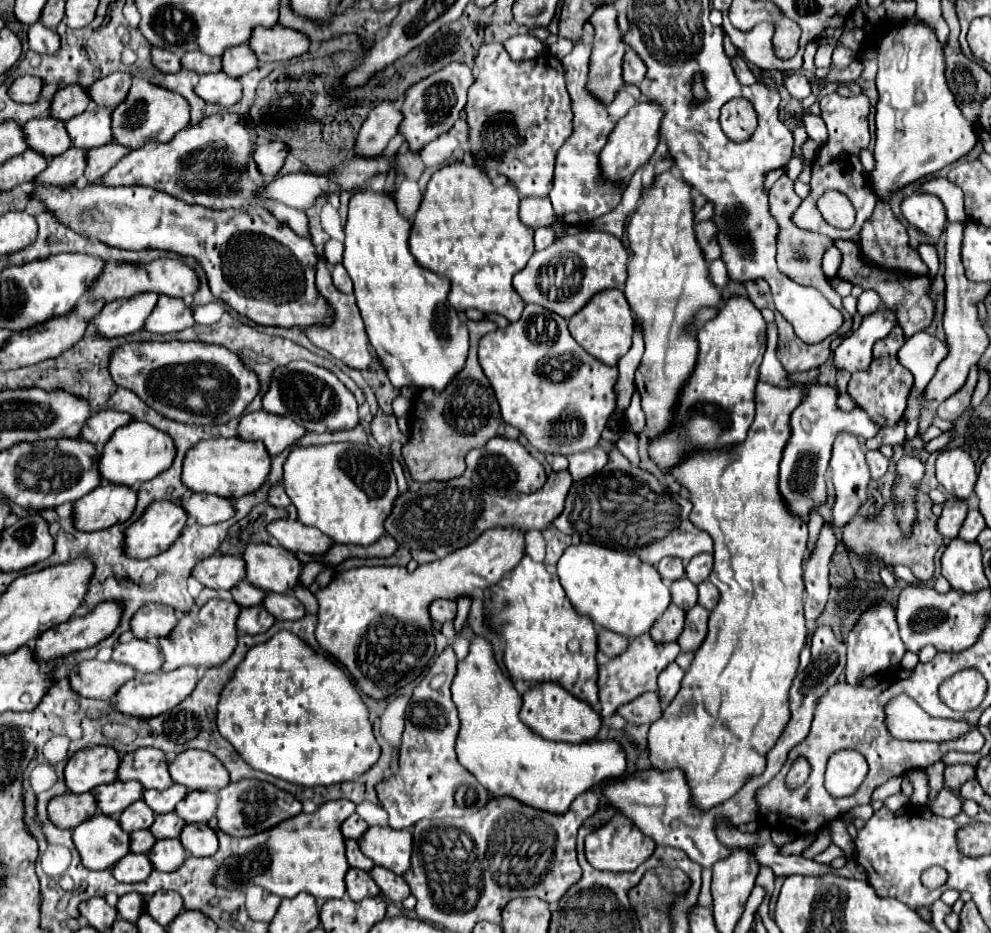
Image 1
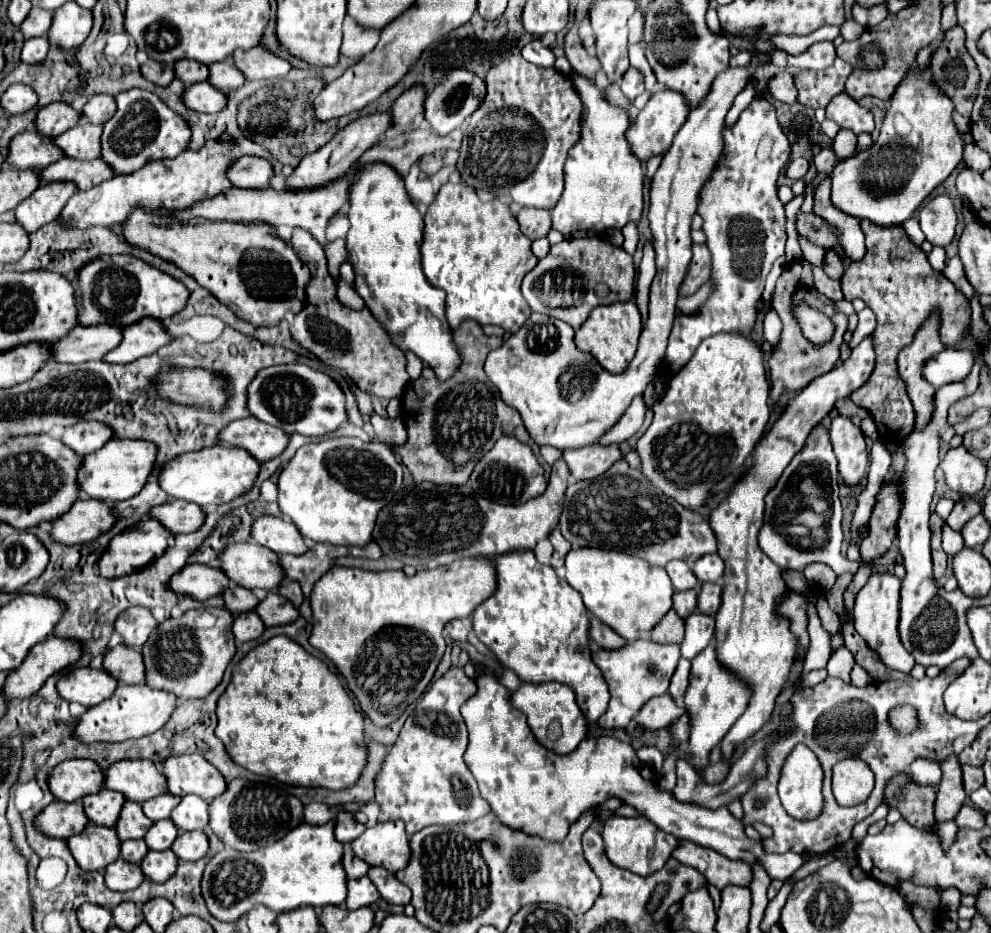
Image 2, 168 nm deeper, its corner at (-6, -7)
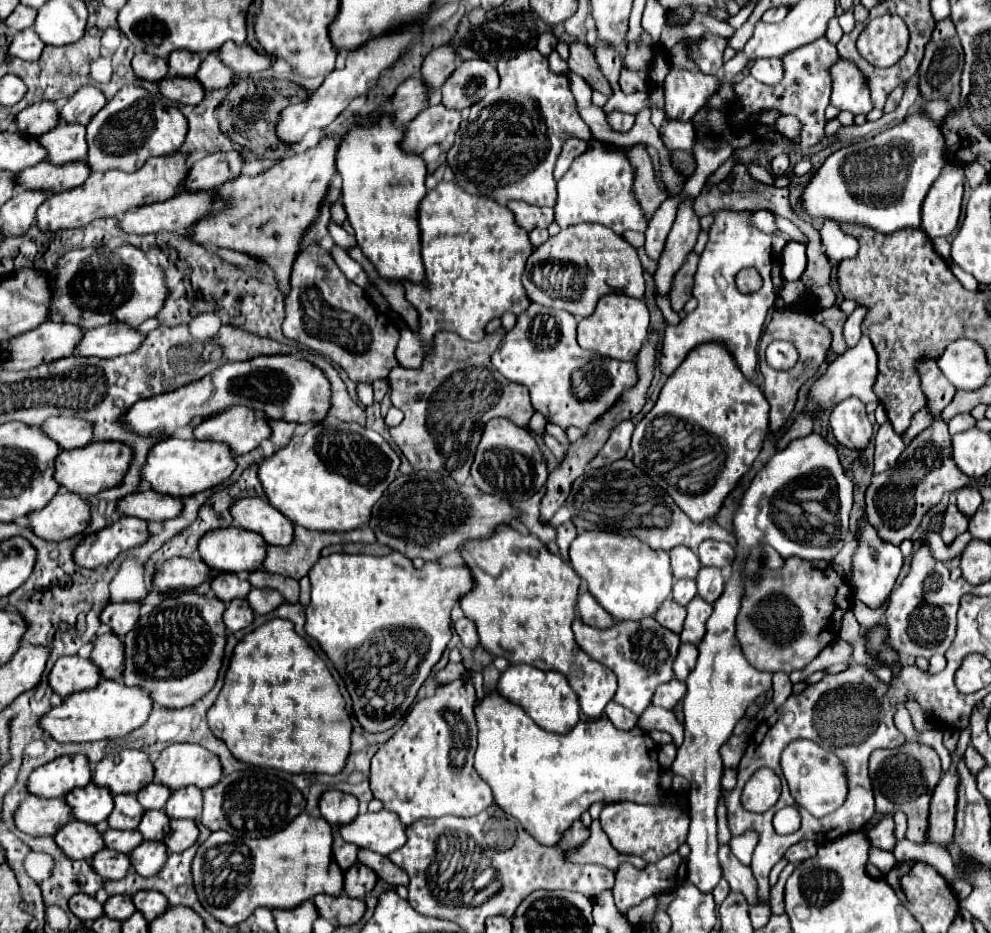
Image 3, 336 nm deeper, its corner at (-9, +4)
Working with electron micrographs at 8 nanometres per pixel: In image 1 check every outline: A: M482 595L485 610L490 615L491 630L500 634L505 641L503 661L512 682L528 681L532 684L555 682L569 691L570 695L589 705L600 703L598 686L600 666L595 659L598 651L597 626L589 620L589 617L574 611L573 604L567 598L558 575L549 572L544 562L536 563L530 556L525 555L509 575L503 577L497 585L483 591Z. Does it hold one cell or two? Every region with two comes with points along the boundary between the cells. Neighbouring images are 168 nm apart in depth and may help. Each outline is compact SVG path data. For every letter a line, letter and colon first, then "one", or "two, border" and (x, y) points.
A: one

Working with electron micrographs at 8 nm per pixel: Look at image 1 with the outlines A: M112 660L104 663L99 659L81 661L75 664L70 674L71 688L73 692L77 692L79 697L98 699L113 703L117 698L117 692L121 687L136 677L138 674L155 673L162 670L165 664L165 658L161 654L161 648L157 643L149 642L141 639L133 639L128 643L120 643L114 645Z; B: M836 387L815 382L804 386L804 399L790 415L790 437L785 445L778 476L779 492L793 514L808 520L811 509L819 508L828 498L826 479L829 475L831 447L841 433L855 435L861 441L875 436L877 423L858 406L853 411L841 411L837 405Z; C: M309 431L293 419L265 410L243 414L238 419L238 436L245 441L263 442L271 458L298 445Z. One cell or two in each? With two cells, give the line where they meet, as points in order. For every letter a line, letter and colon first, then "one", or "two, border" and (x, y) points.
A: two, border (111, 660), (129, 665), (137, 674)
B: one
C: one

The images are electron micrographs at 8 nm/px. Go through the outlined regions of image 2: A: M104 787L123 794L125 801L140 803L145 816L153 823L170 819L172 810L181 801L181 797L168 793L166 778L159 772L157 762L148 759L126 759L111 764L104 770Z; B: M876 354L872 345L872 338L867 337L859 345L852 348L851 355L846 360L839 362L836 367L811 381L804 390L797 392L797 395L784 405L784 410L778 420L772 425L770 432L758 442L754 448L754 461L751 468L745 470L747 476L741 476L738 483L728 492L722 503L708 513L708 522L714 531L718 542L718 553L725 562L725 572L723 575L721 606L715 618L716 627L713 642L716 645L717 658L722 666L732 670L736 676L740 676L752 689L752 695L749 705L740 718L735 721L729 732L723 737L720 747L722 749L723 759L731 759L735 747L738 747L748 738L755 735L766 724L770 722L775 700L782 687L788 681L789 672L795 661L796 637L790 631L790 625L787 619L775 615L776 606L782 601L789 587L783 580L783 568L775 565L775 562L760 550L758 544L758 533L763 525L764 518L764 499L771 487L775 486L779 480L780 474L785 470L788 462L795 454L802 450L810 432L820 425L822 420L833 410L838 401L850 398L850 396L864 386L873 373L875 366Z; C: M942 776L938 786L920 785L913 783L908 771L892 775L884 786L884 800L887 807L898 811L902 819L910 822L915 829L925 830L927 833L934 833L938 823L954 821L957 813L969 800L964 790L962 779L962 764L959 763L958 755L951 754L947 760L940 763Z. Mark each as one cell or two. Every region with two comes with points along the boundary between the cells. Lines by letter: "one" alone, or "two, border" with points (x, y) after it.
A: two, border (167, 793), (159, 793), (140, 803)
B: one
C: two, border (938, 786), (933, 805), (934, 820), (937, 823)

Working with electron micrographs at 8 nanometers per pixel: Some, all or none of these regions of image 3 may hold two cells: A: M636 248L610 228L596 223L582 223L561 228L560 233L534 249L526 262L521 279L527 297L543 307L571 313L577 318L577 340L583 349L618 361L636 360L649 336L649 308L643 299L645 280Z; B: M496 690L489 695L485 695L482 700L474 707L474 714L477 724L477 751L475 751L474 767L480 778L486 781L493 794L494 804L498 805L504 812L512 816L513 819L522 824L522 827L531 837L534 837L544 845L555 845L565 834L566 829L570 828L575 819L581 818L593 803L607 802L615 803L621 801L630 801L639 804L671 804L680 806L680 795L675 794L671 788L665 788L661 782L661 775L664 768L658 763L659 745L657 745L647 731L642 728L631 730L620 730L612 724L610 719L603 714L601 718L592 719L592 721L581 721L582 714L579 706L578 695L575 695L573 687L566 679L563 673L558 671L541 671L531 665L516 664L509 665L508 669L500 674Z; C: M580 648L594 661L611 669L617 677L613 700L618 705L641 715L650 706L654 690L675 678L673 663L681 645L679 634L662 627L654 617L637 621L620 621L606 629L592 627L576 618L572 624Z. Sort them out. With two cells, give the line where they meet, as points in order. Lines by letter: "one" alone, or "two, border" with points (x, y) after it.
A: two, border (643, 299), (621, 292), (607, 292), (597, 301), (594, 310), (588, 316), (578, 321)
B: two, border (497, 689), (501, 696), (517, 704), (547, 731), (564, 734), (580, 721)
C: one

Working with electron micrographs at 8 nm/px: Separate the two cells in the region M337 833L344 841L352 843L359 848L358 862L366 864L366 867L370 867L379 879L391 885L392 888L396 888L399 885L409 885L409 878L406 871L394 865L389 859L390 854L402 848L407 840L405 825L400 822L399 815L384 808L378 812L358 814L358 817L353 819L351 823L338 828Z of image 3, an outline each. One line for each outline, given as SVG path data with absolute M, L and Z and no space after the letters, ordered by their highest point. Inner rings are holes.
M381 809L378 812L358 814L351 823L337 829L337 833L359 850L375 851L390 856L393 851L406 844L405 825L393 811Z
M359 850L358 862L370 867L379 879L385 881L392 888L399 885L408 886L409 878L406 871L390 861L389 856L379 855L375 851Z

